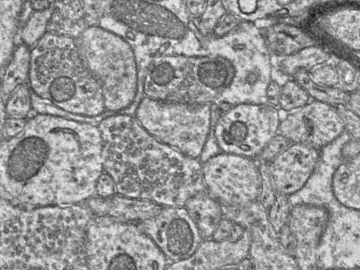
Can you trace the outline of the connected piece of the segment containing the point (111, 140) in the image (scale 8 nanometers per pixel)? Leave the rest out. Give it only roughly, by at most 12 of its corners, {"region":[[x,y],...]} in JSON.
{"region":[[136,116],[105,118],[116,194],[185,207],[208,192],[199,158]]}

